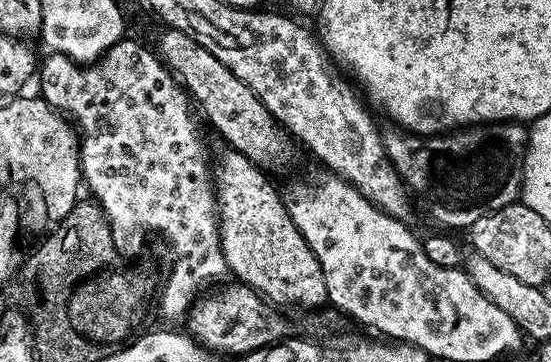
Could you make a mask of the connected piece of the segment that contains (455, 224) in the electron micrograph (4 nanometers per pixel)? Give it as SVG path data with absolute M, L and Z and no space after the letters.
M494 121L455 130L454 135L417 135L407 131L383 134L384 149L390 163L413 194L421 193L420 201L431 213L437 226L448 231L467 230L482 215L490 215L513 204L520 196L524 178L524 152L528 150L528 129L515 121Z

